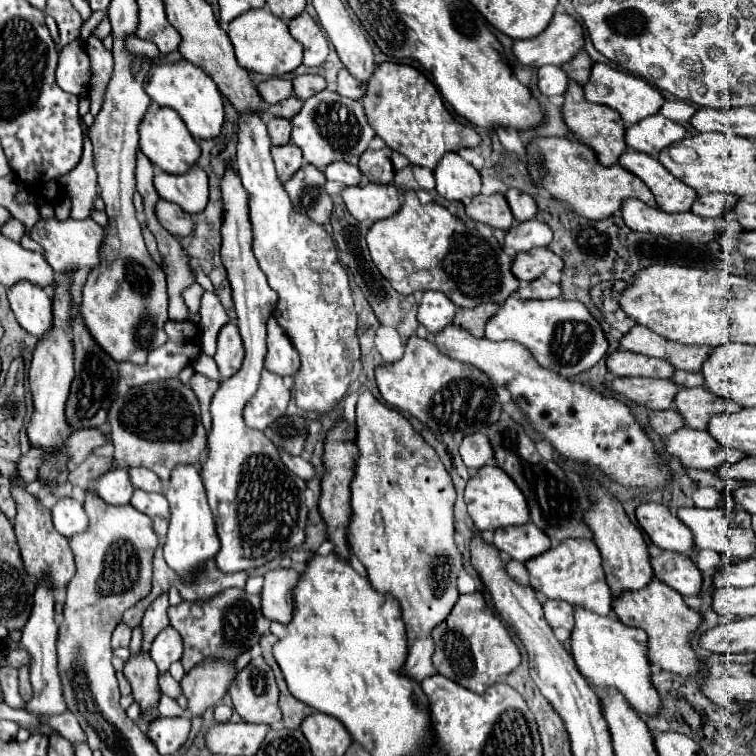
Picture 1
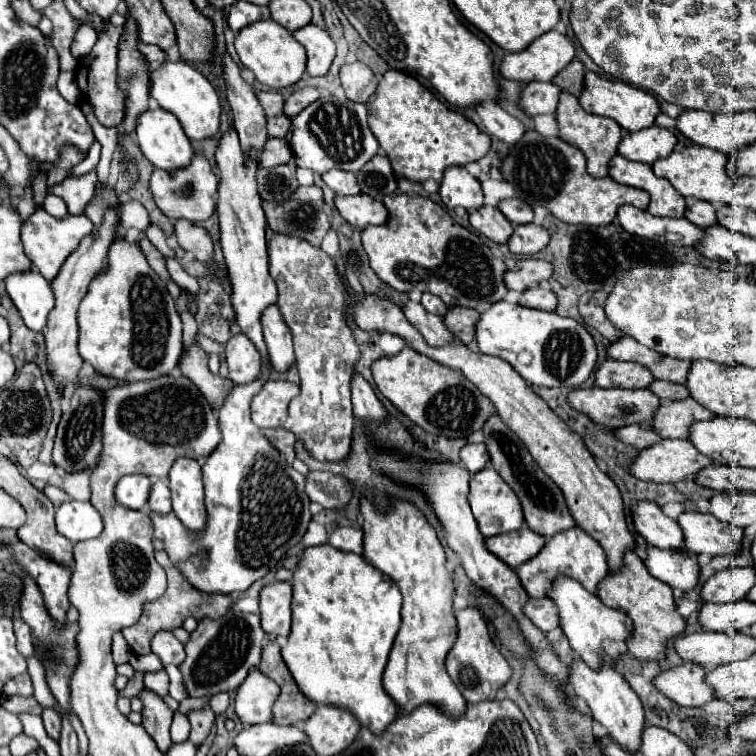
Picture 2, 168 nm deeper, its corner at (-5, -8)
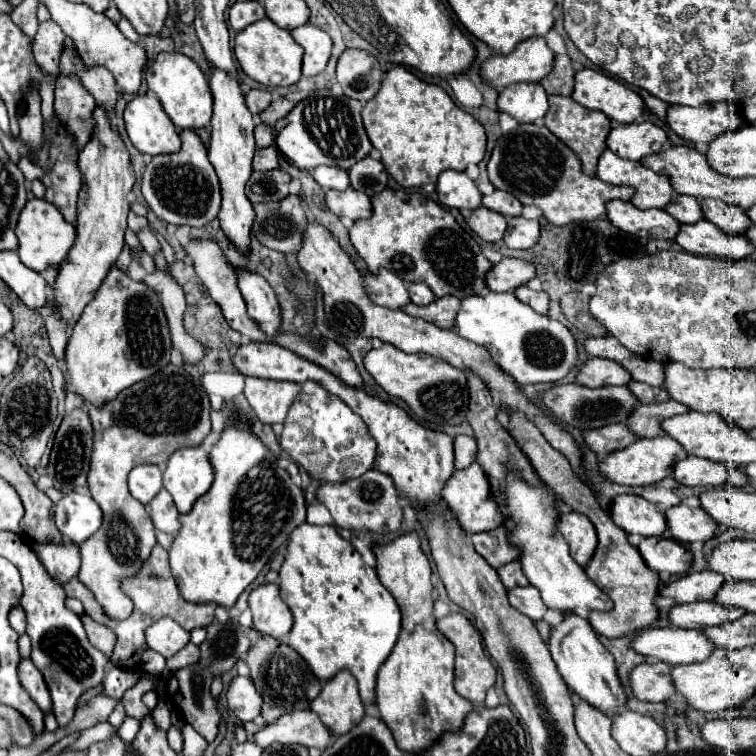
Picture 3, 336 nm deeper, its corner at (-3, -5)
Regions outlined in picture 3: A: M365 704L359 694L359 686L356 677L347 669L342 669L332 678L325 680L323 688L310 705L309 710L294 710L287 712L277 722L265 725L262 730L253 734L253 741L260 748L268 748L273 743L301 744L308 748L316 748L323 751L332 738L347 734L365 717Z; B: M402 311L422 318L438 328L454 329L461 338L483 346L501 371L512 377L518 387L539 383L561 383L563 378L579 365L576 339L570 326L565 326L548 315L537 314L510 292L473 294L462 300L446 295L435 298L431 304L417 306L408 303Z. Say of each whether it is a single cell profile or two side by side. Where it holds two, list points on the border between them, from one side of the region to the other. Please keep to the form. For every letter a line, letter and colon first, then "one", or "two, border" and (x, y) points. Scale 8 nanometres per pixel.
A: two, border (310, 709), (322, 722), (335, 736)
B: two, border (461, 300), (455, 313), (453, 328)

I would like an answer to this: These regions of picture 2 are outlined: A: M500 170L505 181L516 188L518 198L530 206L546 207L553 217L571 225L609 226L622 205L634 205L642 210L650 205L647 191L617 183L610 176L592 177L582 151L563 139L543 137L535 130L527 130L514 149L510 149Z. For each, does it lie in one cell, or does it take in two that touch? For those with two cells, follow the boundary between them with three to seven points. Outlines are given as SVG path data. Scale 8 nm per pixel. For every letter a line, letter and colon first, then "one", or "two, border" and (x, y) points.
A: one

